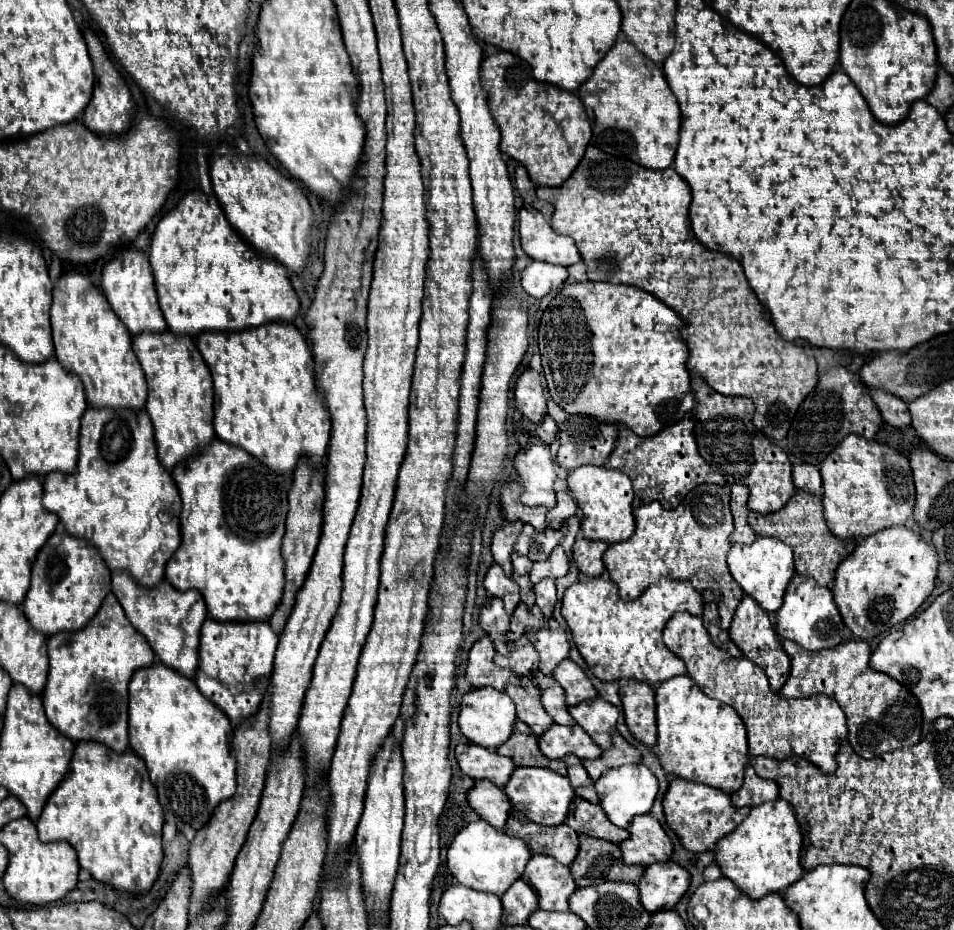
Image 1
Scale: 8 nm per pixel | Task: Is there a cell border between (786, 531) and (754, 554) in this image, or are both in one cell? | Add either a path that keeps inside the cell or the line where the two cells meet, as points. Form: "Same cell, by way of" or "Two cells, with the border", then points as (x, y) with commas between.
Two cells, with the border (757, 536), (769, 536), (770, 538), (781, 540), (782, 542), (788, 544), (788, 546), (791, 546), (794, 553), (794, 564), (796, 573)

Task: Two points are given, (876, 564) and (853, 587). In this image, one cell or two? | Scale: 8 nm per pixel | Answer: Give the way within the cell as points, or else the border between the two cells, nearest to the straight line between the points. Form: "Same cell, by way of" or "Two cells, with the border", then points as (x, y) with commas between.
Same cell, by way of (869, 576), (860, 582)

